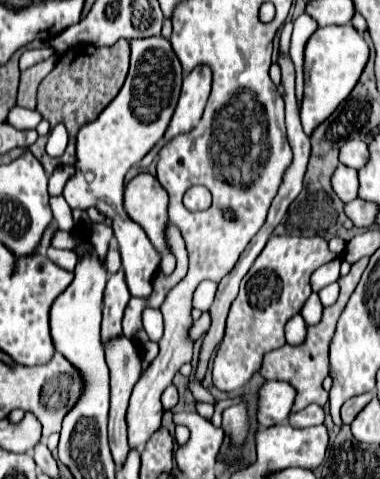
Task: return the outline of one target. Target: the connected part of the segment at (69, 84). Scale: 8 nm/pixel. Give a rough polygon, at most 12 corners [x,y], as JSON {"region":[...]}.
{"region":[[130,43],[68,49],[38,89],[38,111],[64,123],[68,147],[44,171],[74,165],[76,131],[124,85]]}

